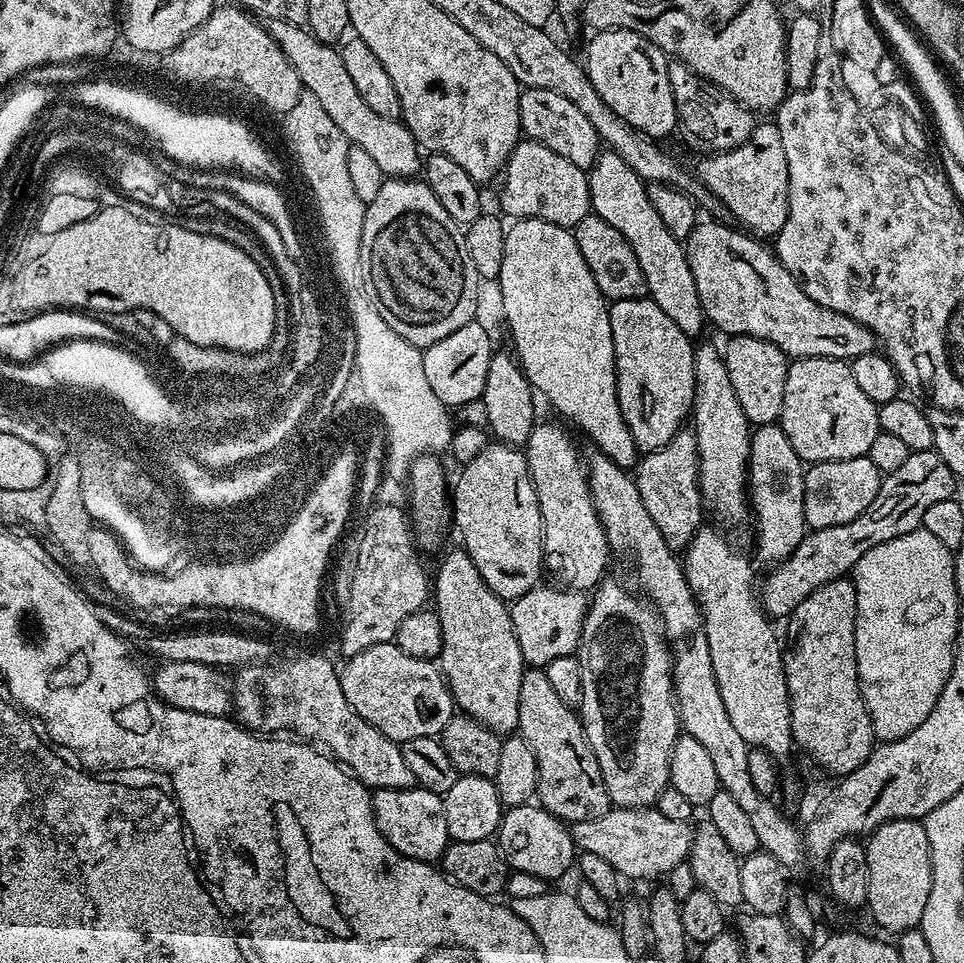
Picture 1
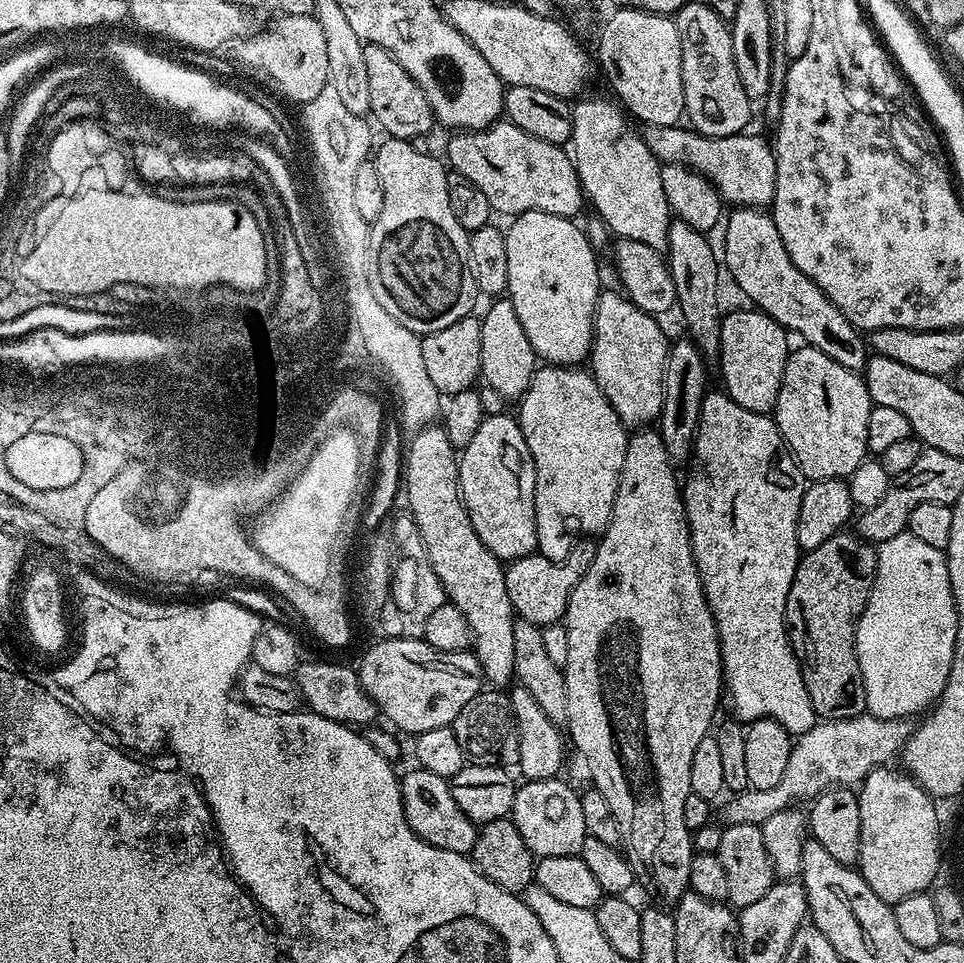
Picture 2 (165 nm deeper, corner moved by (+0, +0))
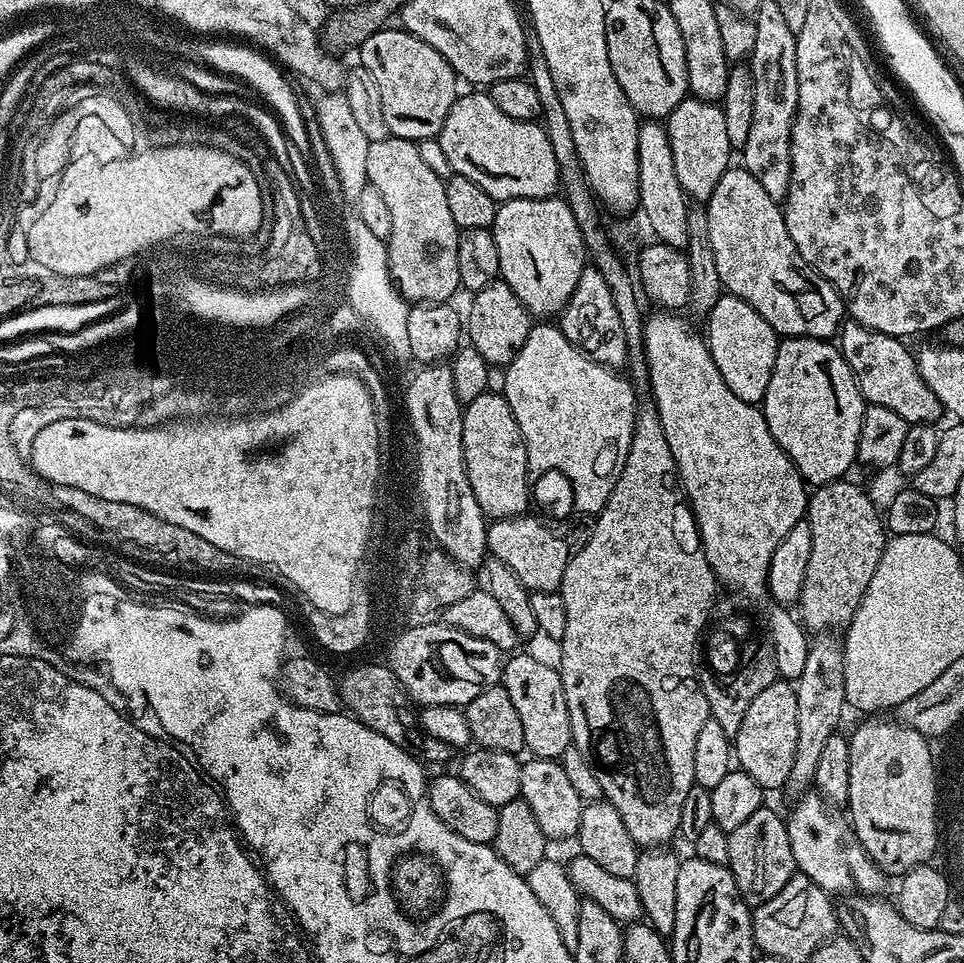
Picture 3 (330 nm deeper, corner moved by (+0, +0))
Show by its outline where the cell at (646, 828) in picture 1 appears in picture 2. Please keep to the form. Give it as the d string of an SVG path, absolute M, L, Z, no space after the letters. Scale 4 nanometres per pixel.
M862 715L845 720L820 720L806 734L795 737L790 754L790 762L786 762L786 774L782 774L782 782L770 790L754 790L748 788L745 791L729 795L728 801L718 808L718 816L725 825L729 824L758 824L766 822L770 814L778 814L778 810L799 805L799 800L811 802L824 793L827 788L837 786L856 786L873 768L879 768L895 761L904 750L904 744L910 738L914 727L911 719L891 720L890 718L878 718L877 716Z

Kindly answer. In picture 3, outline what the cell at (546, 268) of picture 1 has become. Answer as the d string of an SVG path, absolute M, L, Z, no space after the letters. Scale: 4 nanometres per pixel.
M567 200L503 201L496 209L490 229L494 246L498 246L500 280L518 294L524 307L536 318L556 318L570 302L586 266L582 230L574 222Z

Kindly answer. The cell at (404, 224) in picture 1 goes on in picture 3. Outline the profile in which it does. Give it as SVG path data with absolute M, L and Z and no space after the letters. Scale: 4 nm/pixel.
M391 134L384 141L369 143L366 150L368 182L382 193L382 199L386 201L392 219L392 239L387 241L388 269L400 293L413 305L442 304L451 301L451 296L461 291L458 274L458 242L461 229L456 227L454 217L450 215L450 205L446 202L444 189L445 181L426 166L423 156L419 143Z

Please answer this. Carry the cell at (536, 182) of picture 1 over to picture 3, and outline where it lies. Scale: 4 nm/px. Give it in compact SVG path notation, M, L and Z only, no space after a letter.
M468 90L465 94L457 95L456 105L446 114L446 122L438 137L442 151L452 167L453 173L462 178L470 178L470 182L482 186L486 194L490 194L498 202L506 200L547 200L557 195L561 187L558 158L554 158L554 146L550 146L550 138L539 123L527 120L518 122L509 118L494 106L487 91Z

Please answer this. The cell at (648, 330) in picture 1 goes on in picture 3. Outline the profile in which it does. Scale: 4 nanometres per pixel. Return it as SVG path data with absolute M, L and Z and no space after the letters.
M585 266L582 270L582 278L578 278L578 286L570 302L558 317L558 327L571 344L575 344L594 362L616 370L627 361L628 347L626 334L622 334L622 318L618 318L618 310L614 310L614 298L610 298L604 276L598 274L596 268Z

